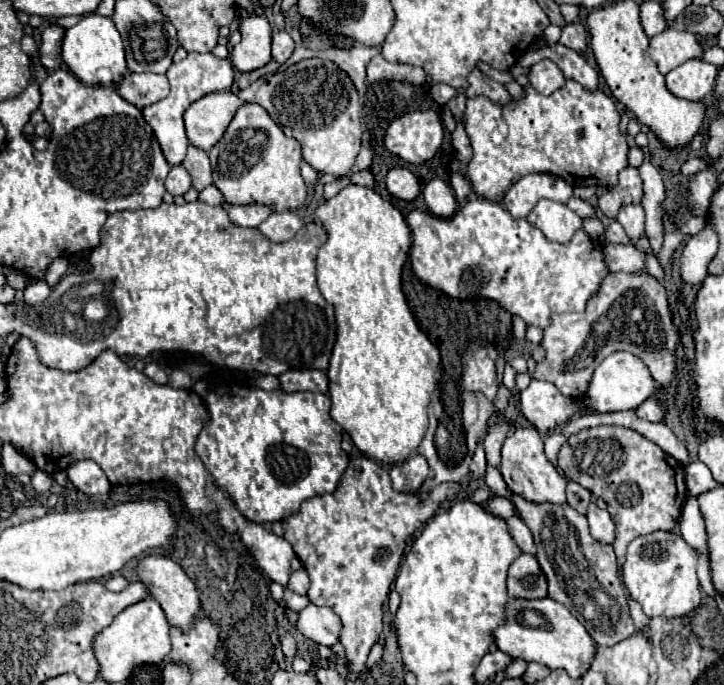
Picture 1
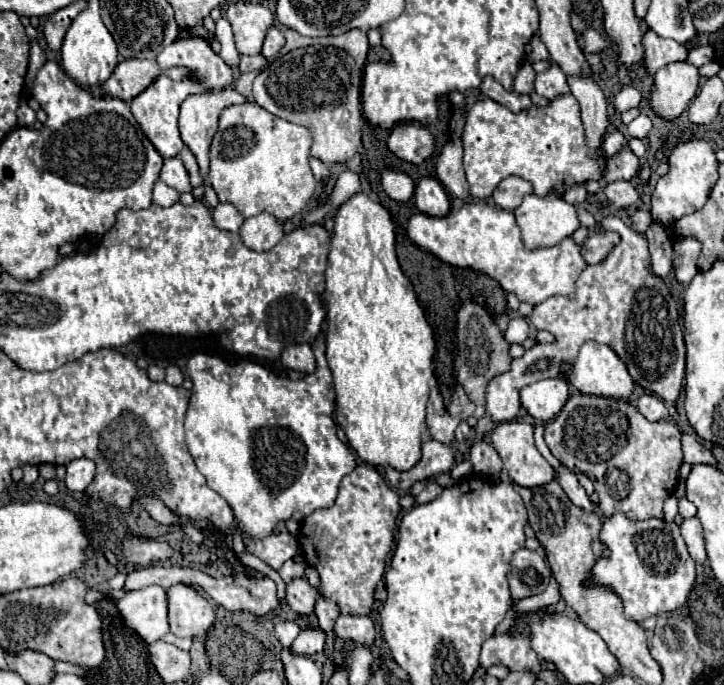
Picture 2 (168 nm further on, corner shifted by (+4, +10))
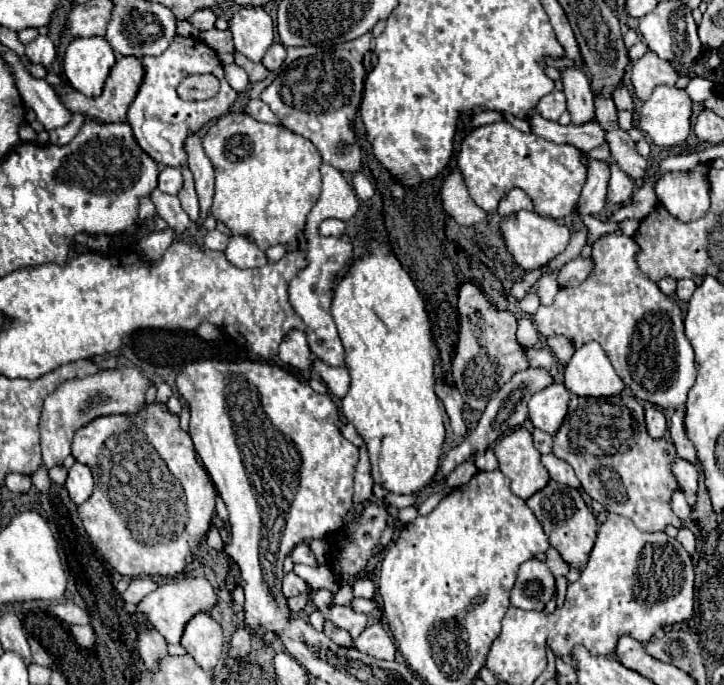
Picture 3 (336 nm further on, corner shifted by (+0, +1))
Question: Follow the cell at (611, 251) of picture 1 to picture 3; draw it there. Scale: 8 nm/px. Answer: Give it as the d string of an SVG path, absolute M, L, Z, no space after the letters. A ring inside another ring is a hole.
M574 258L572 262L564 264L562 270L560 270L560 276L558 276L558 282L560 286L578 286L580 282L584 282L588 276L590 276L590 270L594 268L594 260L592 258Z

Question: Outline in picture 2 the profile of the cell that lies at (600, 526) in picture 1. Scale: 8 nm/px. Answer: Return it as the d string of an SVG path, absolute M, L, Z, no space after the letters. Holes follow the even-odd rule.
M558 465L556 467L556 479L562 485L564 493L570 497L570 501L574 501L574 505L578 505L582 509L590 509L590 511L594 509L590 497L586 495L584 487L578 483L578 477L574 475L572 469L568 469L566 465Z

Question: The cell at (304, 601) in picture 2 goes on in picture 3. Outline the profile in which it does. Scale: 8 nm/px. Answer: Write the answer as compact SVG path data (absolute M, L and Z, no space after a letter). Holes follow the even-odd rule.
M290 572L290 574L286 574L286 576L284 576L282 592L286 594L286 598L290 598L290 596L308 594L308 592L310 592L310 588L308 588L308 584L306 584L302 578L298 578L294 572Z

